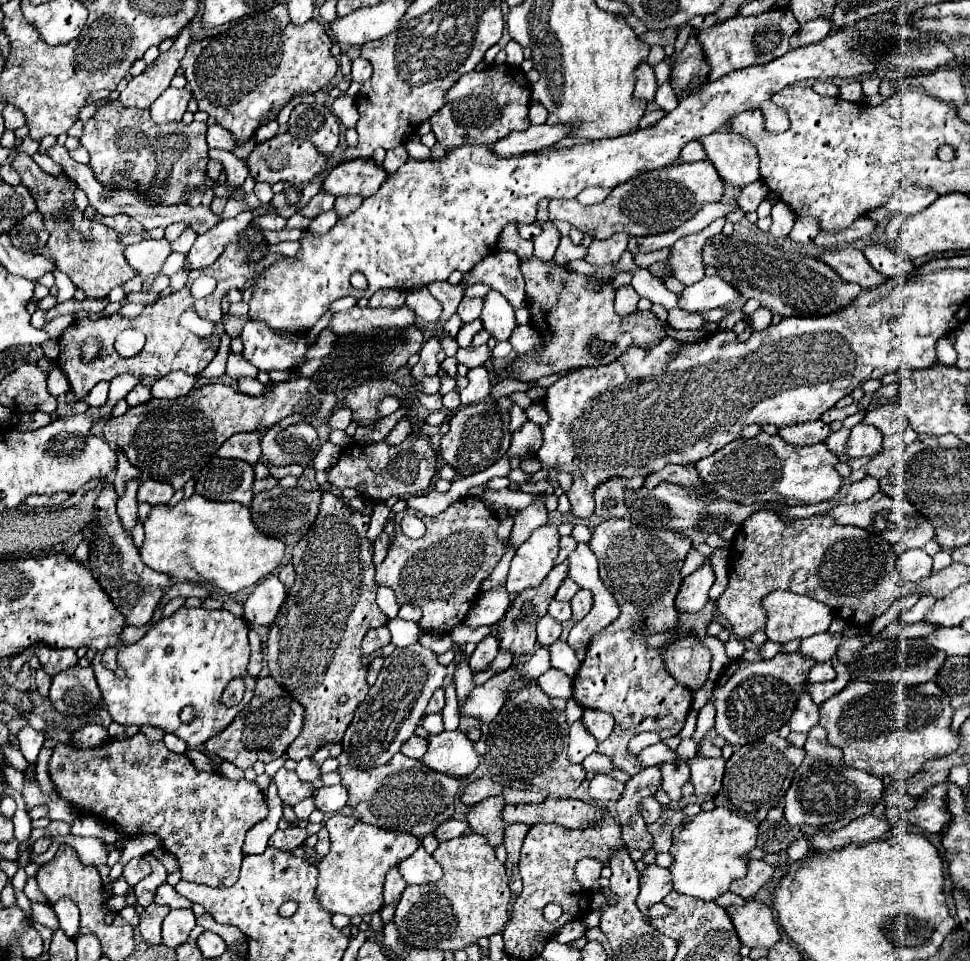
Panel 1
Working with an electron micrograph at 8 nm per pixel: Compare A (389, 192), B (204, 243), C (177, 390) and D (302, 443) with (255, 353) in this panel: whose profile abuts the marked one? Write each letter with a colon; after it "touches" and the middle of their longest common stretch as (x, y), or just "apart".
A: touches (262, 321)
B: apart
C: apart
D: apart

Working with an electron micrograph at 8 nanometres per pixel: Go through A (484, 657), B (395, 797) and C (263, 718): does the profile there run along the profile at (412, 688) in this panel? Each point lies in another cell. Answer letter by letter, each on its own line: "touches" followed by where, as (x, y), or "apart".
A: apart
B: touches (375, 766)
C: apart

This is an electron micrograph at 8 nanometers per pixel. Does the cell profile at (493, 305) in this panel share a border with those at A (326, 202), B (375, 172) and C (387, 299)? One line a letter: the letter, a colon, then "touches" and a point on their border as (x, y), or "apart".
A: apart
B: apart
C: apart

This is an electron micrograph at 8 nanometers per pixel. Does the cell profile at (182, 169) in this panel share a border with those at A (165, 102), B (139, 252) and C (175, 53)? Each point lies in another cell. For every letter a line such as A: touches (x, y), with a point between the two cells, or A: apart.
A: touches (163, 122)
B: apart
C: touches (131, 107)

